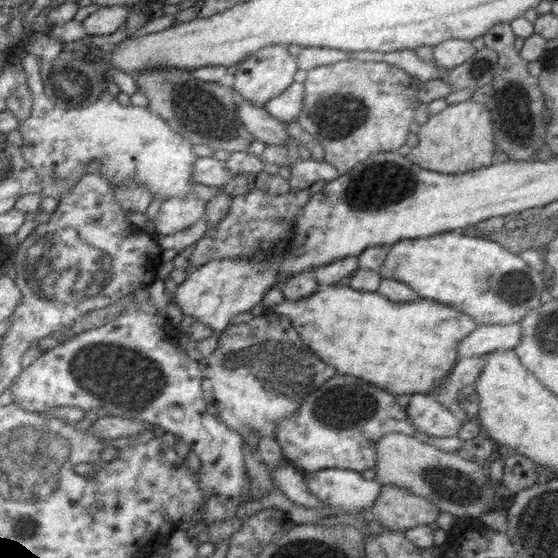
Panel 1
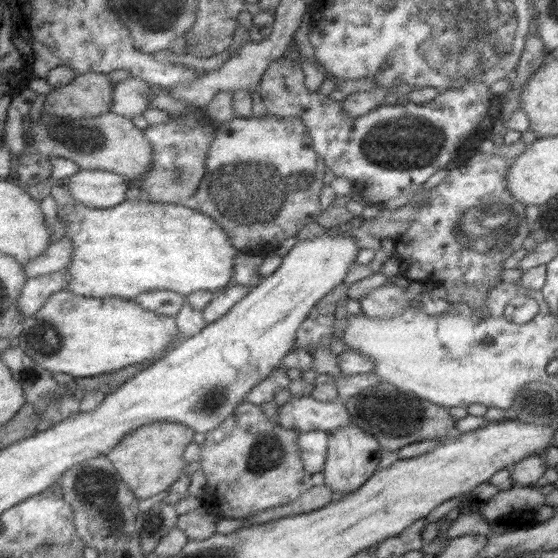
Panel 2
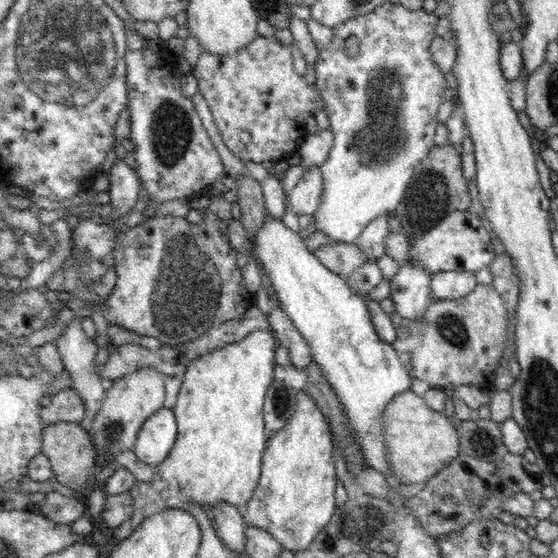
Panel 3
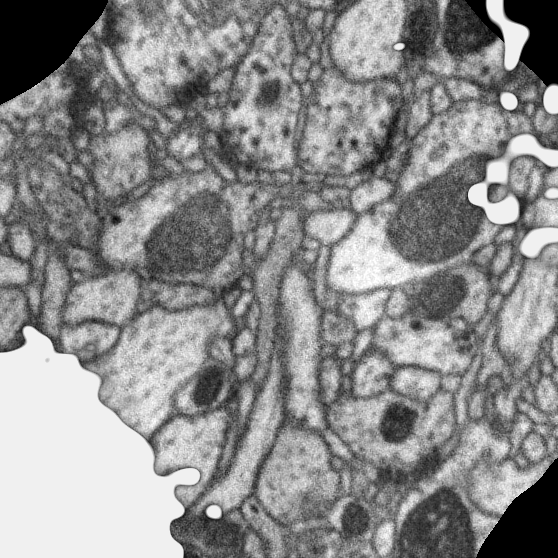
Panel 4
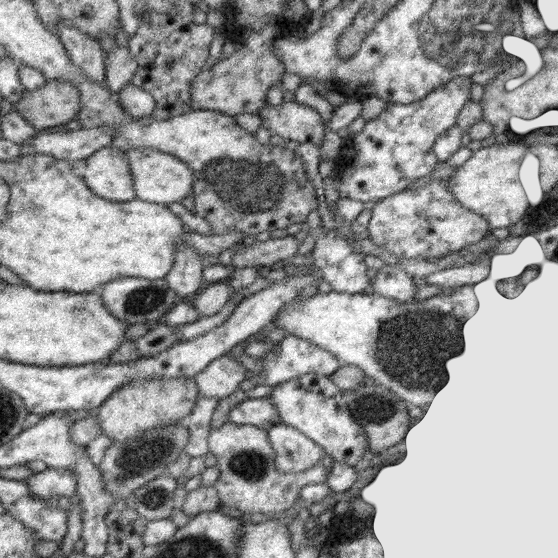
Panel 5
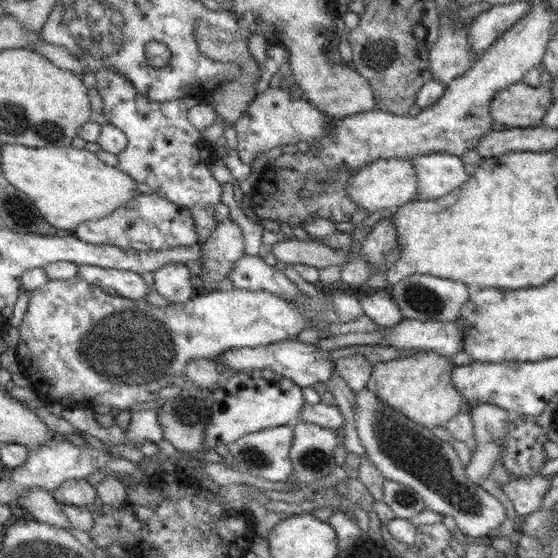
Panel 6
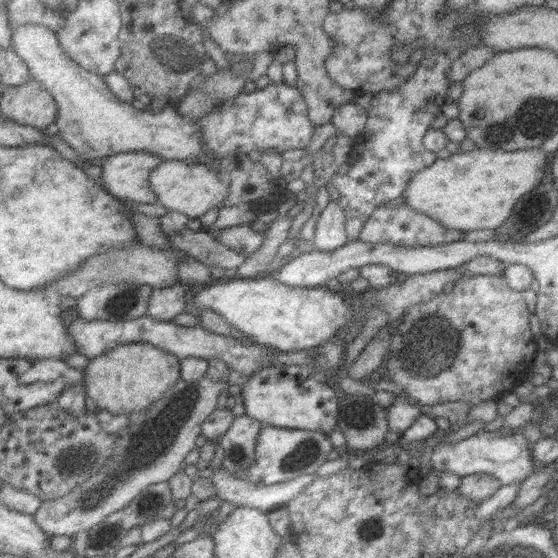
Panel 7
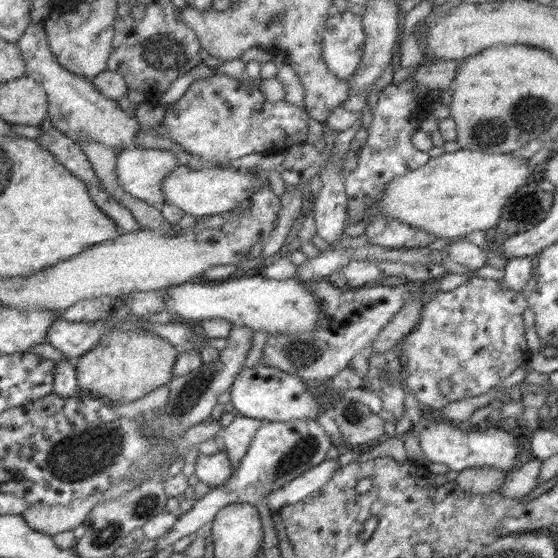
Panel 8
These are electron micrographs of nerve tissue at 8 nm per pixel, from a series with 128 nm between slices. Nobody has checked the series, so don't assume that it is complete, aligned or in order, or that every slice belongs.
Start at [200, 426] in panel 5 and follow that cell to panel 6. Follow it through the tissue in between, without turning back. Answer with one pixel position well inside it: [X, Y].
[347, 401]

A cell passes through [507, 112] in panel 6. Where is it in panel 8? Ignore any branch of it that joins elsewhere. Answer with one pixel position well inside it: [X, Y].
[22, 102]

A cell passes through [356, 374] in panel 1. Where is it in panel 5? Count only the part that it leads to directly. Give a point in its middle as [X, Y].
[57, 236]

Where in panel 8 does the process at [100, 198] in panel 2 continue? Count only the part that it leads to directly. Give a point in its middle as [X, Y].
[140, 171]

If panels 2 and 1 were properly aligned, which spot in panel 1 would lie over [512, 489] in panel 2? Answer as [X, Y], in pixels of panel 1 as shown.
[118, 10]

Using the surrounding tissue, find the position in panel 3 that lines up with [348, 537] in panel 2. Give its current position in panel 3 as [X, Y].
[545, 258]

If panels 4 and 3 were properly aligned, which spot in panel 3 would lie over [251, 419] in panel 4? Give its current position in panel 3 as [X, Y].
[332, 412]

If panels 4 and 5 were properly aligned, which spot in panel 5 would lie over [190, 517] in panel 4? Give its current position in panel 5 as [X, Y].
[45, 378]

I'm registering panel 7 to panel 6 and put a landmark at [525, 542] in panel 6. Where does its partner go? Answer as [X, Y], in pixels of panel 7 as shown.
[32, 542]

